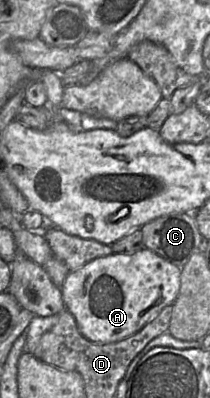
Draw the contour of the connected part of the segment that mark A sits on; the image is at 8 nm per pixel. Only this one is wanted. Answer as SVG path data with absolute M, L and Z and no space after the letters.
M149 249L99 257L71 271L61 293L80 333L96 344L122 341L139 332L160 311L173 305L180 291L181 269Z

